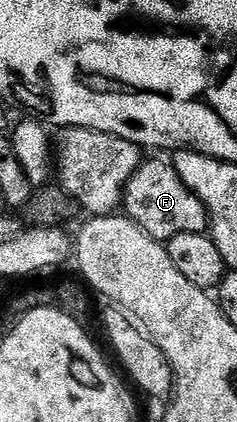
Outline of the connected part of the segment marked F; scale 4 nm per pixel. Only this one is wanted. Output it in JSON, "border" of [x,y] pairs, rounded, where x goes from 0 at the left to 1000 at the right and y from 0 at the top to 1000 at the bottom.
{"border":[[[612,379],[595,389],[591,408],[540,431],[515,495],[595,547],[679,576],[734,566],[734,557],[878,552],[886,543],[869,491],[835,472],[835,462],[819,462],[819,453],[802,453],[802,443],[768,434],[751,405],[705,379]]]}

